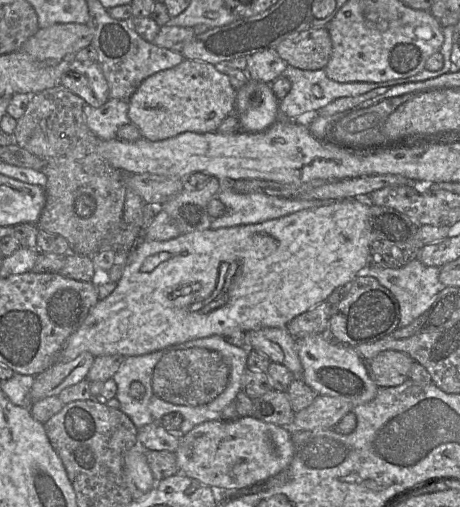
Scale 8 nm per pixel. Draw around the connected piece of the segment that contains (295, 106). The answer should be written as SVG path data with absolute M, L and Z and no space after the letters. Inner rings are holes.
M288 66L281 76L289 79L291 82L290 91L279 102L279 115L285 116L288 120L294 120L305 112L318 111L338 98L357 96L376 88L389 88L404 83L404 79L388 80L379 83L339 83L329 79L324 69L309 71L292 66Z

